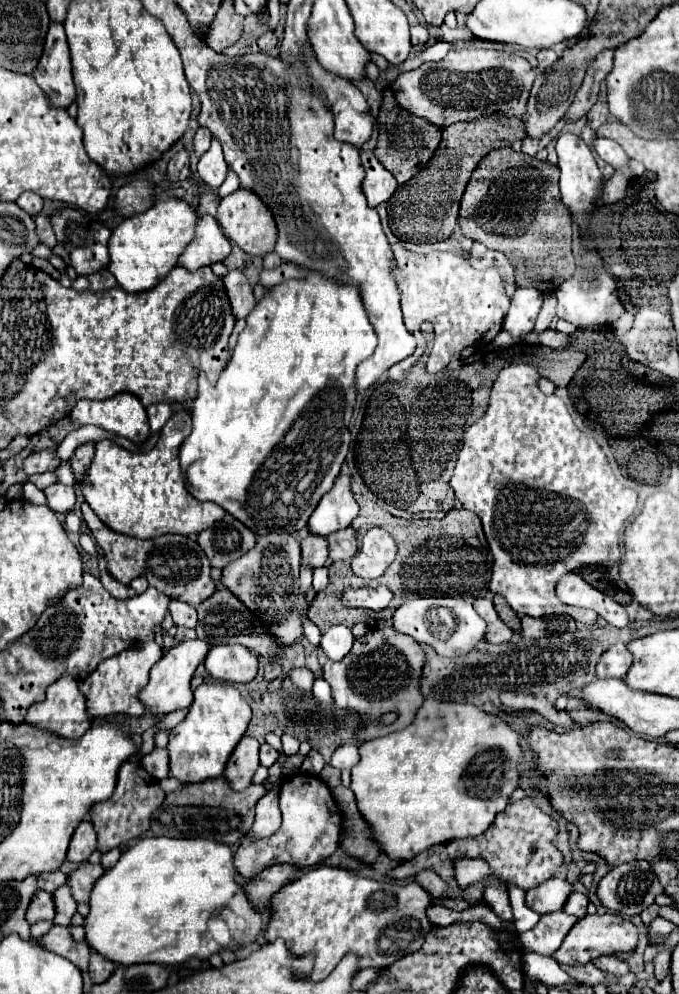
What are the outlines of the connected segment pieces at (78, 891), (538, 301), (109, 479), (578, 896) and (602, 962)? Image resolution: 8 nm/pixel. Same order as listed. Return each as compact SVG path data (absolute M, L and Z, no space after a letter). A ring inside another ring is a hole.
M81 864L77 870L69 872L67 884L71 888L71 894L77 902L89 902L89 892L93 888L93 884L101 878L105 870L101 868L101 864Z
M517 288L511 298L509 314L505 316L503 328L511 332L515 340L521 340L535 326L537 314L543 304L543 294L535 288Z
M175 412L163 426L161 438L147 454L133 454L113 440L95 442L95 456L83 476L81 492L93 512L111 530L135 538L155 538L163 534L193 534L213 526L225 510L213 502L197 502L185 488L179 468L179 446L191 434L191 414Z
M573 892L573 894L567 898L567 902L565 902L565 906L563 906L563 912L573 914L573 916L577 916L577 918L583 918L585 912L587 912L587 904L589 904L589 900L587 900L585 894Z
M599 956L593 960L593 964L599 970L605 970L609 974L617 974L617 976L625 976L629 972L629 966L625 960L619 960L617 956Z

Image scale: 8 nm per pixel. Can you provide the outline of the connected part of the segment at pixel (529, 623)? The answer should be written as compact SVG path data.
M523 616L523 618L521 618L521 624L523 624L521 634L527 636L527 638L543 638L543 636L547 634L547 632L545 632L545 620L543 620L543 618Z

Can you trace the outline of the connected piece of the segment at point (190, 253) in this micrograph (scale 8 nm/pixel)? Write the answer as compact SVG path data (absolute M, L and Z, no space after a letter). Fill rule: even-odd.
M203 216L197 224L195 242L191 242L185 254L181 254L177 264L193 272L203 266L211 266L215 262L225 262L229 254L231 254L231 244L219 230L217 220L213 216Z

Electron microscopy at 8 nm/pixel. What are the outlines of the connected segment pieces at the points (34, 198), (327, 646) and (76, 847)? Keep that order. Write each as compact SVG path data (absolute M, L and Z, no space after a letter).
M23 192L17 198L17 204L29 214L29 216L37 216L43 210L43 198L37 196L35 192Z
M331 626L325 634L323 634L323 638L321 638L321 648L323 648L323 652L331 658L331 660L343 660L347 654L349 654L349 650L351 650L351 646L353 646L353 634L351 634L351 630L347 628L347 626Z
M81 822L77 826L73 838L71 838L67 860L77 862L77 864L87 862L87 858L95 850L95 844L97 844L97 836L95 836L95 830L93 830L91 822Z

